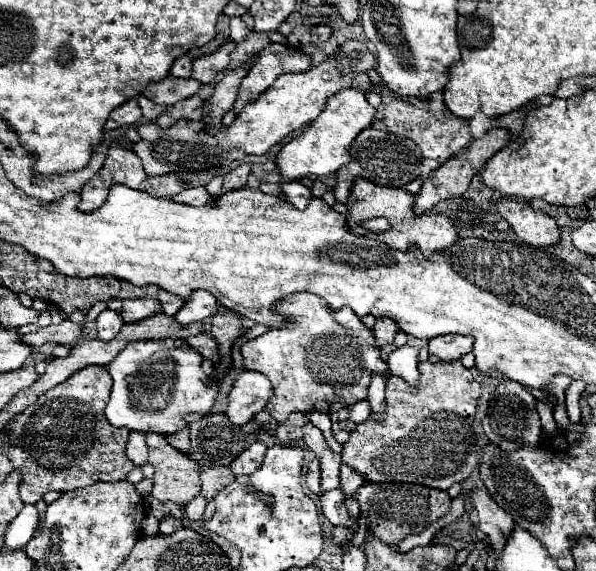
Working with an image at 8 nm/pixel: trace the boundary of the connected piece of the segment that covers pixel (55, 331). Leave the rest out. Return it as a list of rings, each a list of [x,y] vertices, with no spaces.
[[[63,320],[59,326],[51,324],[51,326],[45,326],[45,328],[39,328],[37,332],[33,334],[25,334],[23,340],[27,344],[31,344],[33,348],[39,348],[43,346],[45,342],[55,342],[55,344],[63,344],[63,346],[73,346],[79,336],[83,332],[83,324],[77,324],[77,322],[71,322],[71,320]]]

